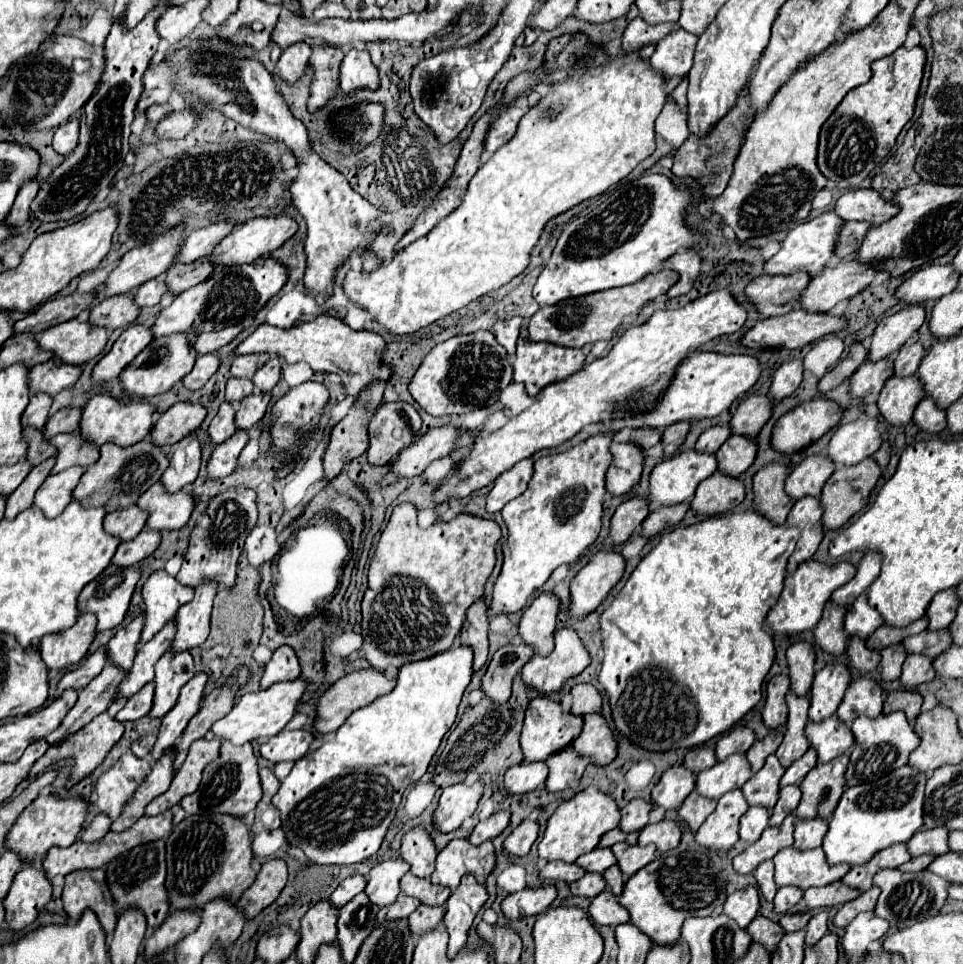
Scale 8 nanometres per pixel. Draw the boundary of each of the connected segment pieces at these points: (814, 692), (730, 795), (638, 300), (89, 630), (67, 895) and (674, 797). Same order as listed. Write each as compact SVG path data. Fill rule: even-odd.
M827 664L823 670L819 670L811 684L809 720L823 722L825 718L831 718L841 704L849 682L849 670L843 664Z
M741 790L727 792L719 802L715 812L703 822L699 832L695 834L695 842L709 852L731 850L739 840L739 818L747 810L747 802L743 800Z
M663 268L623 288L611 288L607 292L593 292L591 296L563 300L553 306L541 306L529 320L529 340L555 342L567 348L583 348L585 344L593 344L599 340L611 340L613 330L623 322L625 316L637 314L647 302L655 300L657 296L665 294L673 284L677 284L677 280L679 280L677 272Z
M81 614L71 628L51 636L43 636L39 644L39 654L45 666L49 670L61 670L77 664L93 642L95 622L97 620L93 614Z
M83 870L83 872L71 872L65 876L65 888L63 888L63 906L65 912L77 920L85 908L95 910L103 930L107 936L113 932L117 922L117 910L115 900L111 900L111 892L107 888L105 870Z
M683 766L669 768L651 792L651 802L663 810L677 810L695 788L695 774Z

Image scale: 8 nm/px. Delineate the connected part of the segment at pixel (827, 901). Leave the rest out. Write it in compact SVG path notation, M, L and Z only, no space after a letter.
M833 882L823 888L809 888L803 894L803 900L807 904L807 910L819 910L819 908L831 908L841 906L849 900L855 900L861 892L855 888L845 886L843 882Z

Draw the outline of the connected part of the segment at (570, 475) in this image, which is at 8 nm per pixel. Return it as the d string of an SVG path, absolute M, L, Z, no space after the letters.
M599 432L565 452L539 458L527 490L505 504L501 514L507 522L509 538L503 544L503 568L493 588L491 616L521 610L557 566L575 562L583 550L597 540L603 498L607 494L605 474L613 460L609 450L613 438L615 432L611 432L611 436Z

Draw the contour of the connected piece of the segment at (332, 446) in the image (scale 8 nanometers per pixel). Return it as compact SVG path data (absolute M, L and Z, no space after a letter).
M375 380L371 382L359 396L357 400L353 402L349 414L331 430L331 442L325 450L325 456L323 456L323 468L325 468L325 478L331 480L335 478L343 466L347 462L351 462L353 458L361 456L365 450L367 450L367 424L371 422L371 416L375 416L377 408L383 404L383 390L387 386L387 380Z

